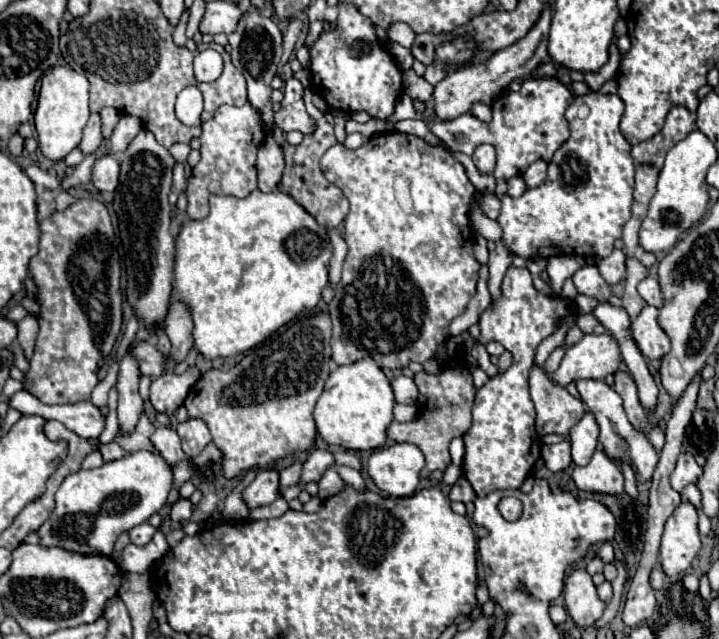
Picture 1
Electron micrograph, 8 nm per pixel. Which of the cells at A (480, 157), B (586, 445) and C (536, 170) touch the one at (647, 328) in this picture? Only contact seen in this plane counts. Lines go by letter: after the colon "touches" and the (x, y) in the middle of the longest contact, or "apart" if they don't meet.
A: apart
B: apart
C: apart

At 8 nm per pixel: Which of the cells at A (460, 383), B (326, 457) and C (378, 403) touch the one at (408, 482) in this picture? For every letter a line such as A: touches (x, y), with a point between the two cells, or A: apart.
A: touches (416, 447)
B: apart
C: touches (379, 447)

